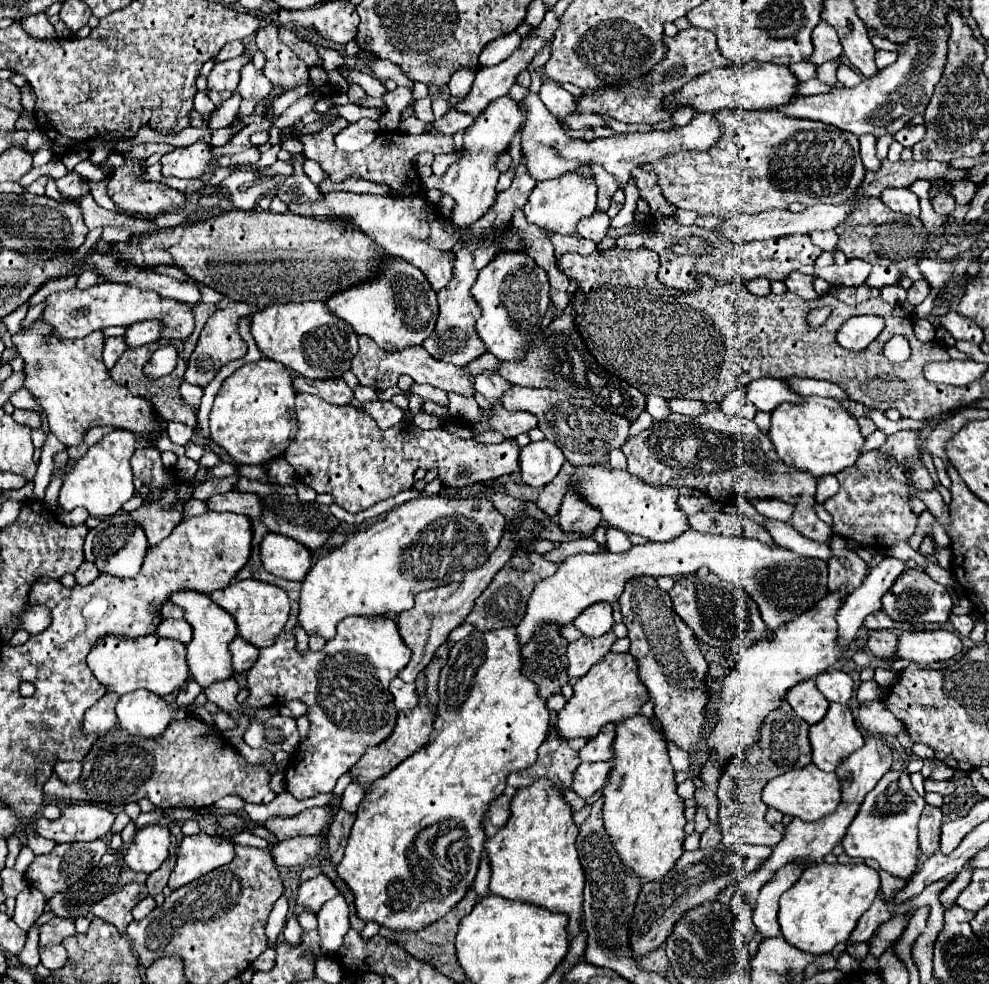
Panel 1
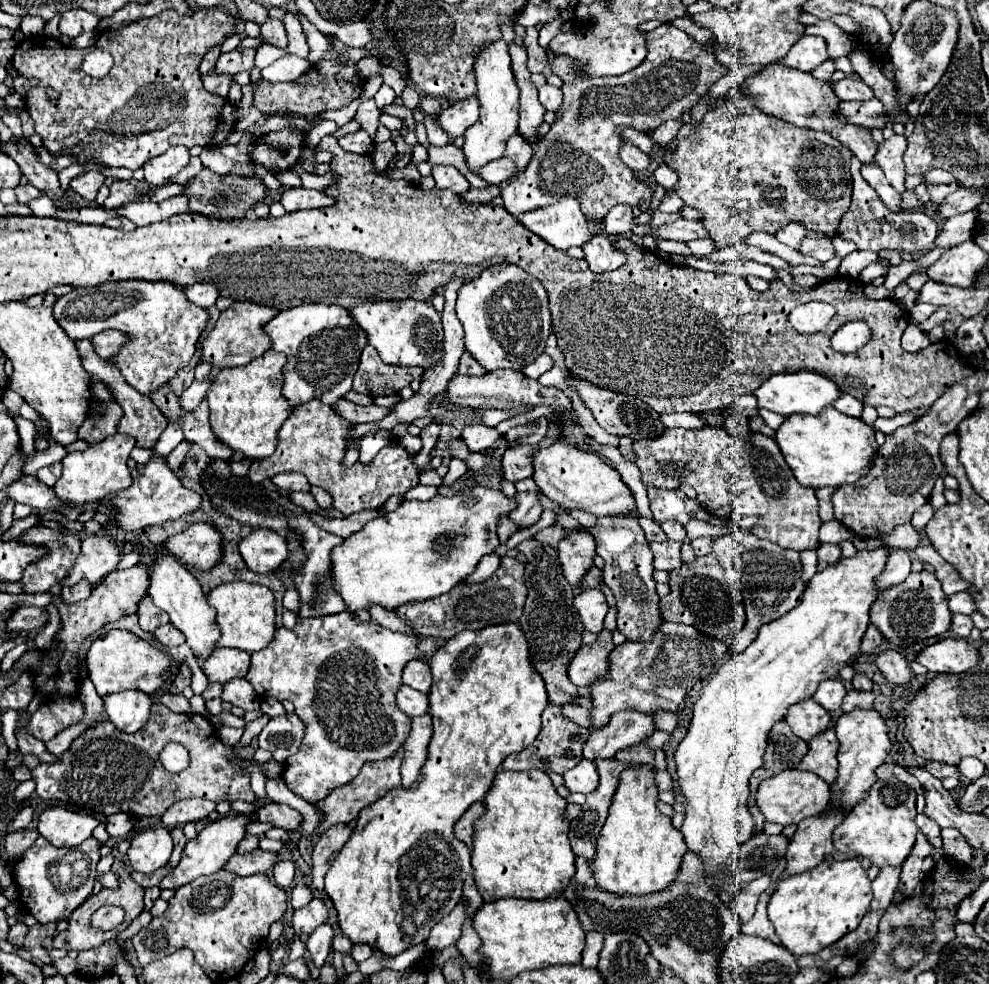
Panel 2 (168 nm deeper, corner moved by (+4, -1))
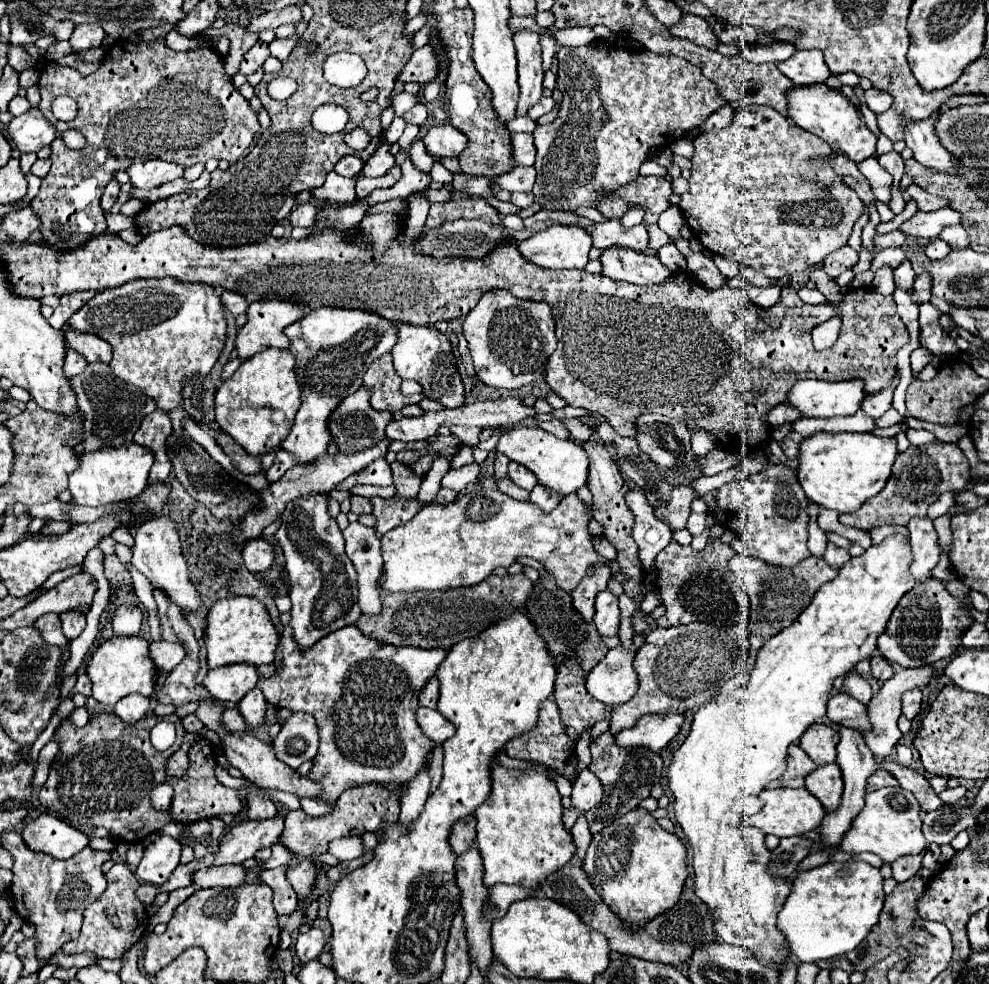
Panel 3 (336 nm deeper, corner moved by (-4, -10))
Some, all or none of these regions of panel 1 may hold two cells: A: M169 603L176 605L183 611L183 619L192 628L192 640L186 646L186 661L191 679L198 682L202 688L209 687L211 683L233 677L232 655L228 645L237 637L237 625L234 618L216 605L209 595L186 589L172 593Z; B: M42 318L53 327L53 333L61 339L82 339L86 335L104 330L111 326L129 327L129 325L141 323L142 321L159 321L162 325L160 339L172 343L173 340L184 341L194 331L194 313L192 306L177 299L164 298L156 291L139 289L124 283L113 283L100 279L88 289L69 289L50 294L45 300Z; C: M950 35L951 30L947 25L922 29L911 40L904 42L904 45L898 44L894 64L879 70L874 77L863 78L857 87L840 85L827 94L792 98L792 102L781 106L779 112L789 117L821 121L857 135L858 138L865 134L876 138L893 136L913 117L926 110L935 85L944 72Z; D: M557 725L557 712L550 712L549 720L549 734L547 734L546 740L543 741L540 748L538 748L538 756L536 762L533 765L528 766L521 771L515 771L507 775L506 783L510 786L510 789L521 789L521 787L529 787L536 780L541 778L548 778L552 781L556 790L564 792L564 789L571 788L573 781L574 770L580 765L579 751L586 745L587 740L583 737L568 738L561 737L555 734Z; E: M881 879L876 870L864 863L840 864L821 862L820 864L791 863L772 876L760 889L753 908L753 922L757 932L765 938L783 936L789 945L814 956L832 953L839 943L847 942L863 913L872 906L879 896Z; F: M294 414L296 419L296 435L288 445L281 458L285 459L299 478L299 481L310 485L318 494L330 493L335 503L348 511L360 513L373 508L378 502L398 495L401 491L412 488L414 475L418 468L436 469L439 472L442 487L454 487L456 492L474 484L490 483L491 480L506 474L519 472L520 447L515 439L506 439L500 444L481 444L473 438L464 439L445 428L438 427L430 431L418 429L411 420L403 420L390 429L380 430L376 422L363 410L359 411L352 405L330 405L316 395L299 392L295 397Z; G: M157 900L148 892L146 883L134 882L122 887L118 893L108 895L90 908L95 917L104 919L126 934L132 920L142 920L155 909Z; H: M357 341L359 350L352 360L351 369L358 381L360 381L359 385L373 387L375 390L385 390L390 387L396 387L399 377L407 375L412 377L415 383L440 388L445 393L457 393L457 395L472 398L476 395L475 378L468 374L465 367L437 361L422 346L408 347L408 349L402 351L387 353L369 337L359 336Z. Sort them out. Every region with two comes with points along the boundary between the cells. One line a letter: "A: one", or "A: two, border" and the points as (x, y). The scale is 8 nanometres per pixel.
A: one
B: one
C: one
D: one
E: two, border (809, 864), (778, 899), (777, 922), (780, 934)
F: one
G: two, border (148, 893), (131, 911), (133, 919)
H: one

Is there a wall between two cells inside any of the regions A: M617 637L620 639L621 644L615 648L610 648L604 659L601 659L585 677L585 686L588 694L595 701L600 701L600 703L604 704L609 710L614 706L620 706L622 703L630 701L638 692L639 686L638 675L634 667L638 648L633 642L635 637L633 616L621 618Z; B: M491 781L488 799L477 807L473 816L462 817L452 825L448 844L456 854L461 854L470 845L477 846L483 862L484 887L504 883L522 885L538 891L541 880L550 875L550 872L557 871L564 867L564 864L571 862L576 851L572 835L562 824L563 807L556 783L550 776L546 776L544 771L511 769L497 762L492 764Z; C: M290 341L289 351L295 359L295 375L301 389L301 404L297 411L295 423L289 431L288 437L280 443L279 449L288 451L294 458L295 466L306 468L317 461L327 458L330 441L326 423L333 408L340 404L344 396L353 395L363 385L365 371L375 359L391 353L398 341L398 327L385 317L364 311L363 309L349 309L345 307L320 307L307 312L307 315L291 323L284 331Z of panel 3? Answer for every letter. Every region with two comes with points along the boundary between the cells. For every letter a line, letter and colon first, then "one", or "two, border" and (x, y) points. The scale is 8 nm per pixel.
A: one
B: two, border (473, 815), (475, 821), (474, 844)
C: one

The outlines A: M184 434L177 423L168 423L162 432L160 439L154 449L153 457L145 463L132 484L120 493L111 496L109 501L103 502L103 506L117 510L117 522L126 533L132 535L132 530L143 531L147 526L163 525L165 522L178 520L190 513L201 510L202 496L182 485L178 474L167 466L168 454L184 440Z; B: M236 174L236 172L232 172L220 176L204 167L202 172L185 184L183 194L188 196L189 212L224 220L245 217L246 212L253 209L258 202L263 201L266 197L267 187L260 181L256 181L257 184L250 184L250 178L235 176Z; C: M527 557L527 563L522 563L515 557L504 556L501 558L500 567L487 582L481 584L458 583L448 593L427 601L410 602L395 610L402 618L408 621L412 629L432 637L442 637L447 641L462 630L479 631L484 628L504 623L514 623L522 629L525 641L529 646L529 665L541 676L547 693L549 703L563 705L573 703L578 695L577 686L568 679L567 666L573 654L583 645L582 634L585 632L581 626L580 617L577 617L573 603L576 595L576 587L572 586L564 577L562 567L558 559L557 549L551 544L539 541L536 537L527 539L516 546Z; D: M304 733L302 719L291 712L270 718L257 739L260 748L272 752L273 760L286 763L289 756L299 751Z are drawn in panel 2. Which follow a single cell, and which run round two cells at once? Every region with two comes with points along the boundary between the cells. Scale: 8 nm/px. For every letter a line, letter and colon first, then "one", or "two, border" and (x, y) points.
A: one
B: one
C: two, border (526, 563), (523, 579), (526, 582), (527, 595), (522, 613), (517, 621)
D: one

